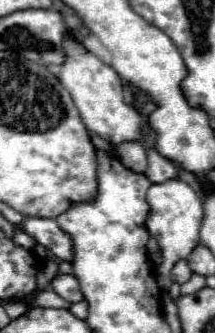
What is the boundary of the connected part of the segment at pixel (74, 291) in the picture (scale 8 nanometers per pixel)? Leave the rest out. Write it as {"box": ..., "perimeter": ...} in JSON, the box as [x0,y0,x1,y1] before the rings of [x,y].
{"box":[52,275,84,303],"perimeter":[[[60,275],[52,279],[52,289],[68,303],[78,303],[84,299],[84,295],[80,293],[80,283],[76,281],[74,275]]]}

